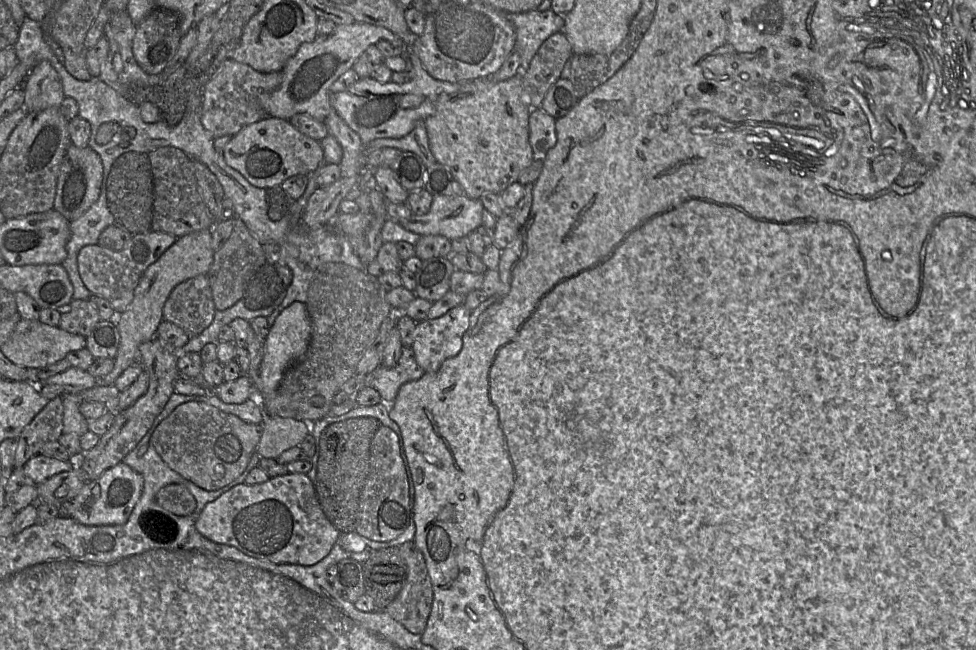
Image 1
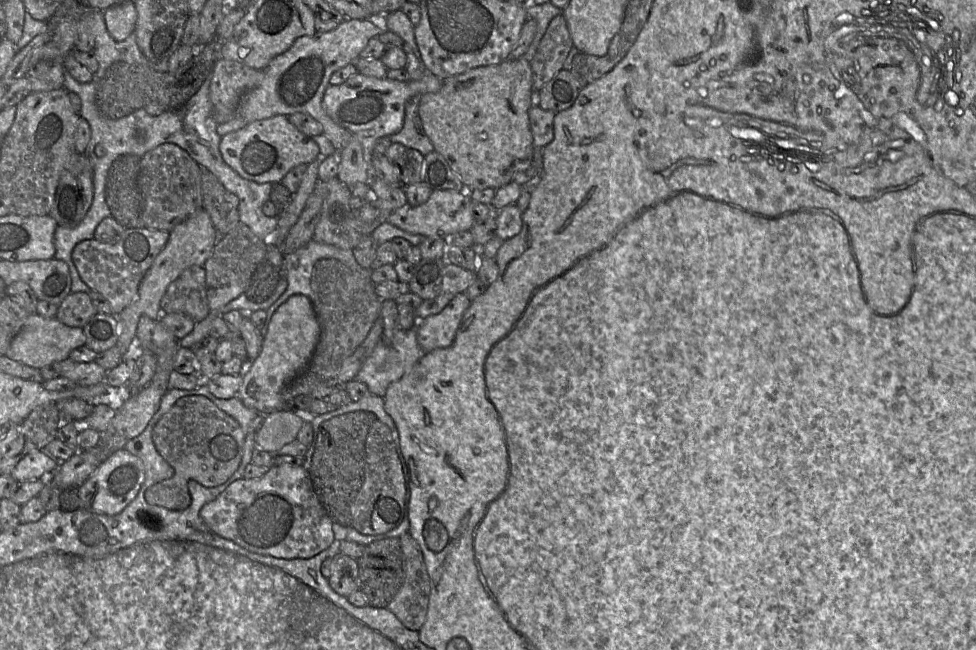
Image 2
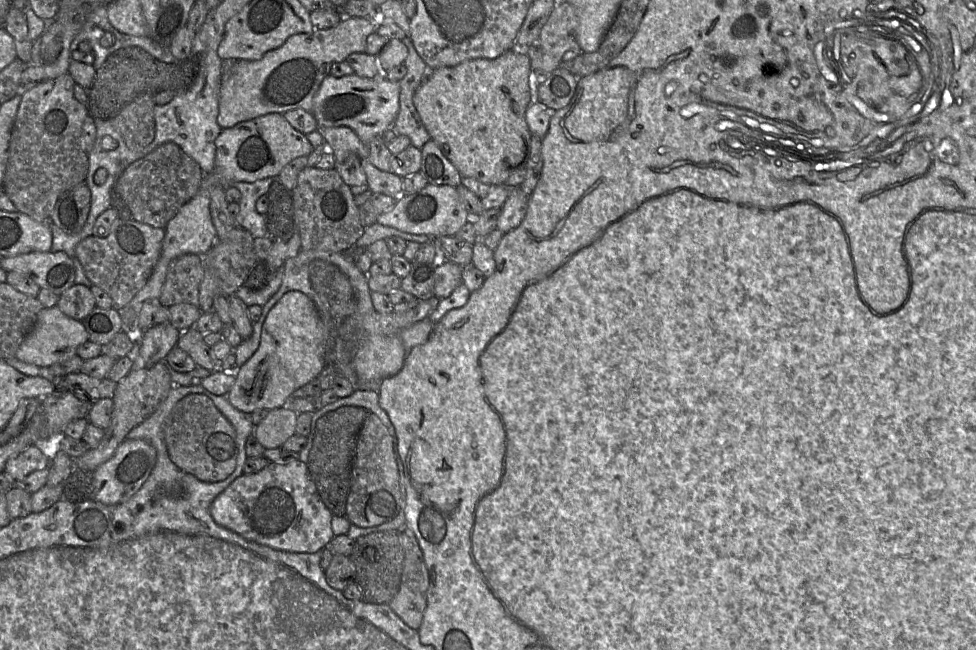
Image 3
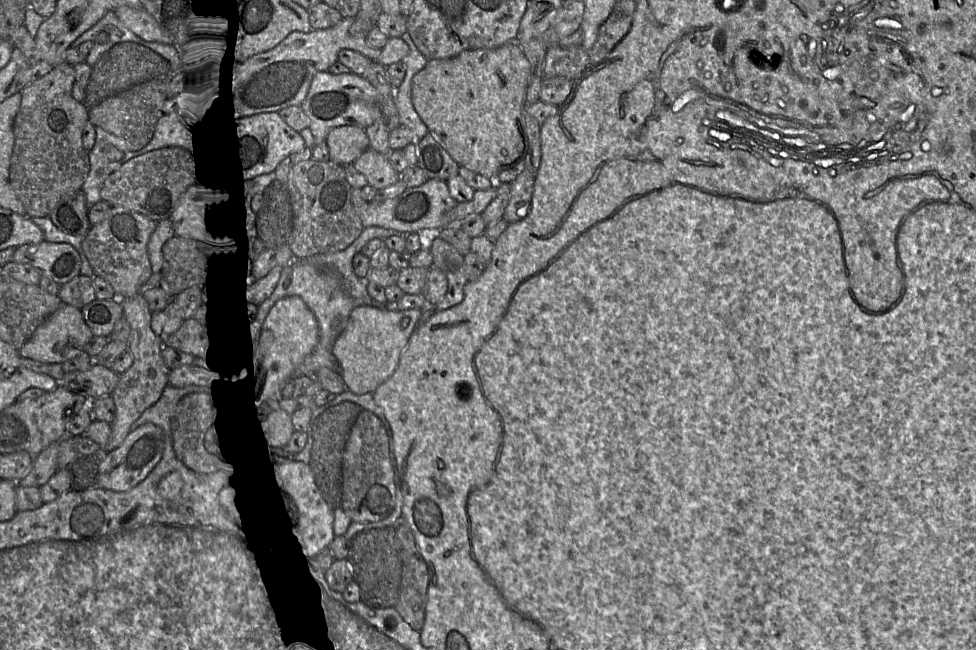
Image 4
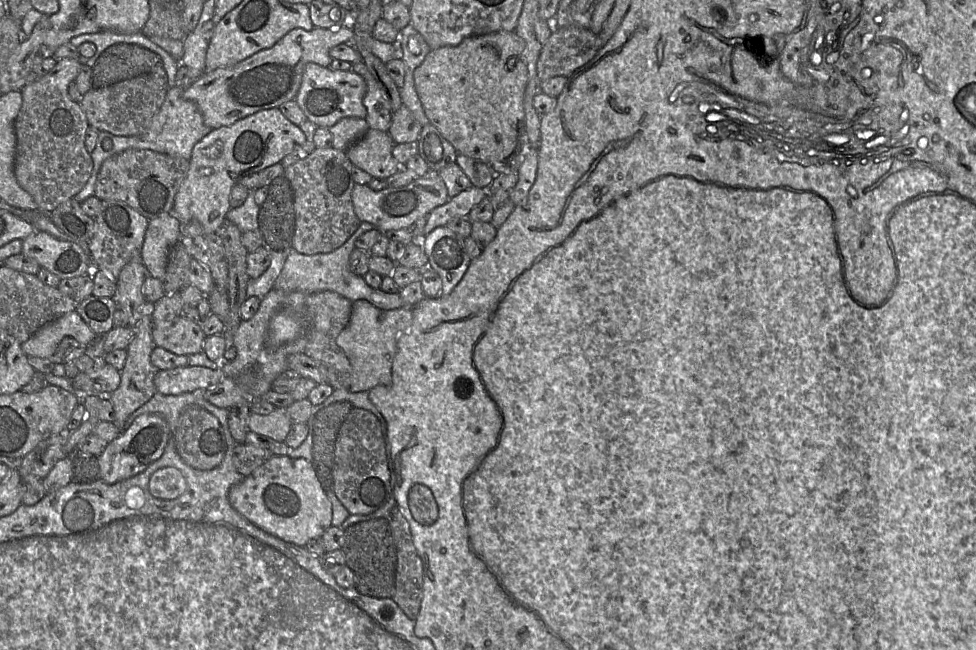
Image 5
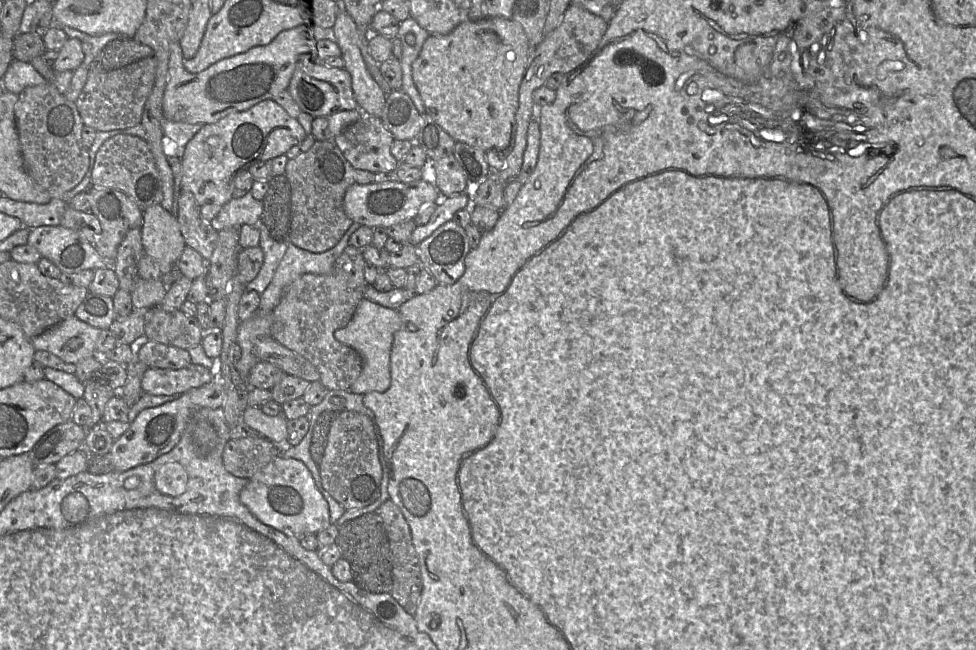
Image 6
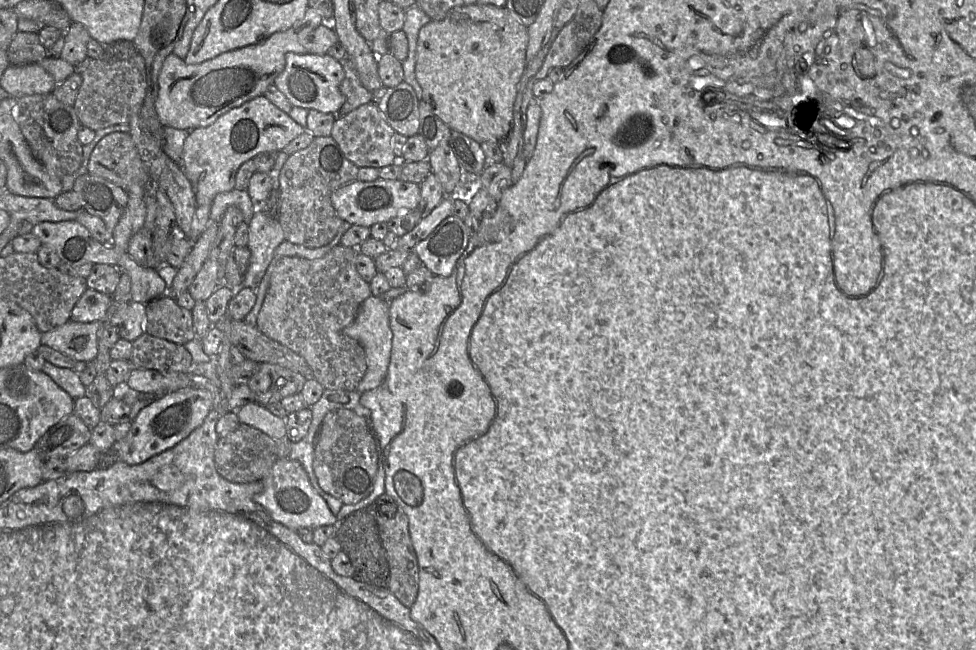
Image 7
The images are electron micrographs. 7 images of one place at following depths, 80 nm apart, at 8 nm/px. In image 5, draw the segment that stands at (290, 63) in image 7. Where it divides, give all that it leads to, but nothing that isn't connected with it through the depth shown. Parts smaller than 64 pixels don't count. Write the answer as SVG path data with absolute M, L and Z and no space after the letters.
M315 63L305 66L301 86L295 101L305 113L307 119L316 125L329 129L346 117L366 119L367 110L363 104L366 93L364 79L352 70L337 71Z

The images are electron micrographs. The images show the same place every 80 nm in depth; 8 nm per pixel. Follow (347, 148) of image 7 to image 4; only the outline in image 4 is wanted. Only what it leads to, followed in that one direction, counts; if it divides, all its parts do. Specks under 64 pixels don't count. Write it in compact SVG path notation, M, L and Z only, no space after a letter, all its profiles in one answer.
M371 148L363 152L353 164L366 177L367 186L370 185L377 190L392 186L401 179L401 174L390 164L388 155L378 153Z

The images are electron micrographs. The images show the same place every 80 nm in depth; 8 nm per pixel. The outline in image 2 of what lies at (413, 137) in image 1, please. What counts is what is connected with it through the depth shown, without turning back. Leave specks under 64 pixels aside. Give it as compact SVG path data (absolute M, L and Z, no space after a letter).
M414 96L405 103L405 116L402 129L388 136L391 143L400 143L408 149L415 149L423 156L434 151L432 142L426 135L418 110L421 96Z

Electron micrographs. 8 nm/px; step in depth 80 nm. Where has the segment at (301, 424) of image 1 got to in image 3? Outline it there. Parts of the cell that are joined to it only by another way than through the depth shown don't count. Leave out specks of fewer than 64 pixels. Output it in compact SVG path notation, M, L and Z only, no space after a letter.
M286 406L269 410L254 434L265 449L281 447L296 433L297 417L298 413Z

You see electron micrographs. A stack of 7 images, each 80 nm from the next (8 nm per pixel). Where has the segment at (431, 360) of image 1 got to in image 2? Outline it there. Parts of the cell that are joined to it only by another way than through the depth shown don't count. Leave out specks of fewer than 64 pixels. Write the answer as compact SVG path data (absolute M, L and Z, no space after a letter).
M465 293L453 297L438 314L418 320L417 341L424 353L450 347L471 300Z

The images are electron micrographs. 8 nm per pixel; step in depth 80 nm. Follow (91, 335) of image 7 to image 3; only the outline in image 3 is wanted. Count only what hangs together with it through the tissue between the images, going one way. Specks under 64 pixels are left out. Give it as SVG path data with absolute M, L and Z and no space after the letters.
M56 305L38 313L34 327L18 347L15 357L39 367L49 367L77 355L77 348L87 341L89 336L83 321L68 317Z

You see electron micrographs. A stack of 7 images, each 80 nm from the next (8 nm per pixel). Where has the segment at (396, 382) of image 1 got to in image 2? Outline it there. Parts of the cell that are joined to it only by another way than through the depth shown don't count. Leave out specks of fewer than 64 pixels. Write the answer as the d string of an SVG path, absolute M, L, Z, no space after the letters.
M416 328L409 330L397 329L393 332L390 345L385 345L384 341L380 341L370 356L364 361L362 367L358 371L355 379L365 384L370 393L380 397L384 397L389 385L401 379L405 374L410 372L424 355L423 350L417 341Z

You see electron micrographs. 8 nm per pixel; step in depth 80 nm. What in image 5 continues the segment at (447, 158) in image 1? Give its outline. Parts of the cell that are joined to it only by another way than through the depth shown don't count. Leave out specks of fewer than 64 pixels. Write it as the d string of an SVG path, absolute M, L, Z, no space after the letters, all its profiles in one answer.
M497 31L487 34L469 36L456 46L444 46L431 50L422 64L414 70L414 84L418 97L429 122L449 141L458 154L482 161L488 165L511 158L519 150L519 137L524 127L524 95L528 82L528 68L525 57L525 41L515 31Z

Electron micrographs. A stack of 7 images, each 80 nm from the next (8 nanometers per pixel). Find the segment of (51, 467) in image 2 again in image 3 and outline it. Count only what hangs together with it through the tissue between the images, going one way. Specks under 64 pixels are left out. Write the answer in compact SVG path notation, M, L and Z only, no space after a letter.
M30 446L7 461L4 473L14 481L21 480L35 470L50 465L50 453L45 446Z

